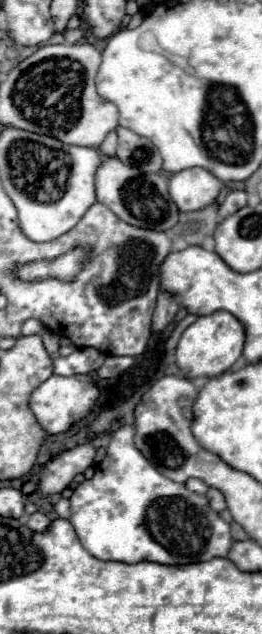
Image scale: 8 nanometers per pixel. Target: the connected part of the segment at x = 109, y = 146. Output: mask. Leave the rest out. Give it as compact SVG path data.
M109 132L107 138L103 140L103 144L99 146L99 150L105 154L105 156L115 156L115 148L117 148L117 132Z

